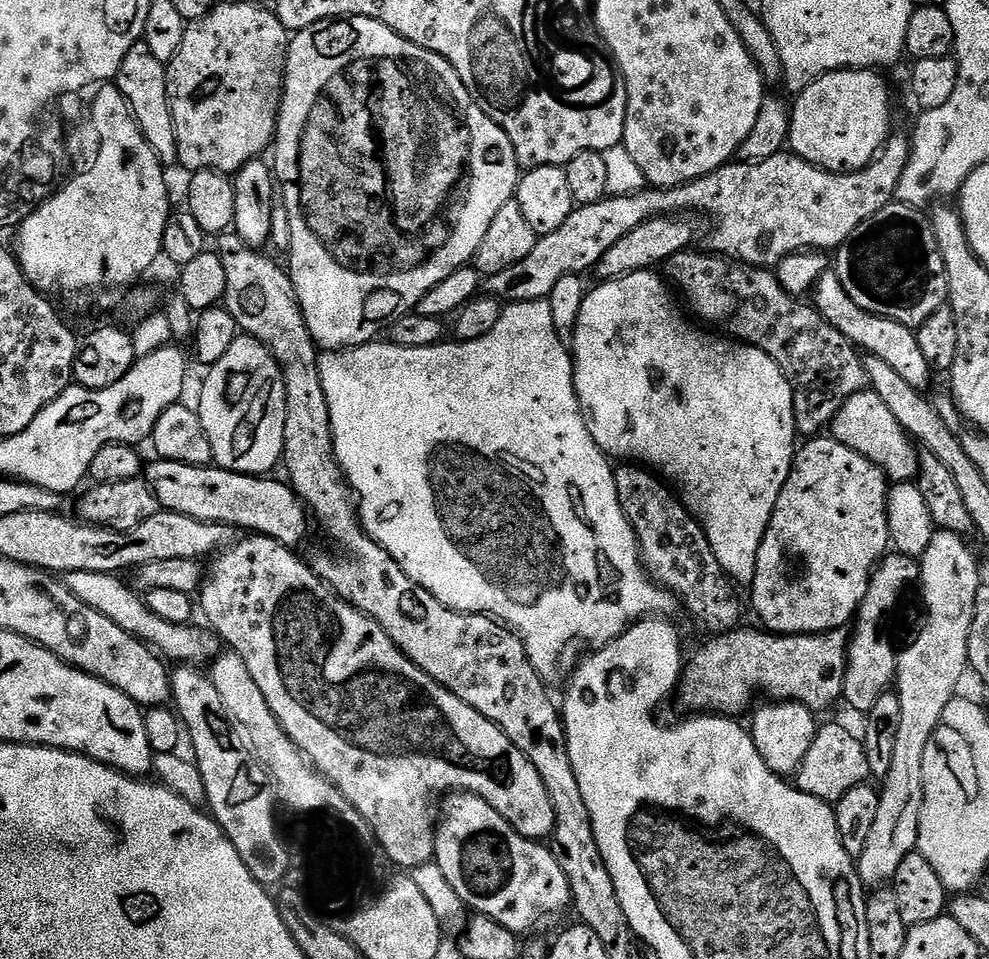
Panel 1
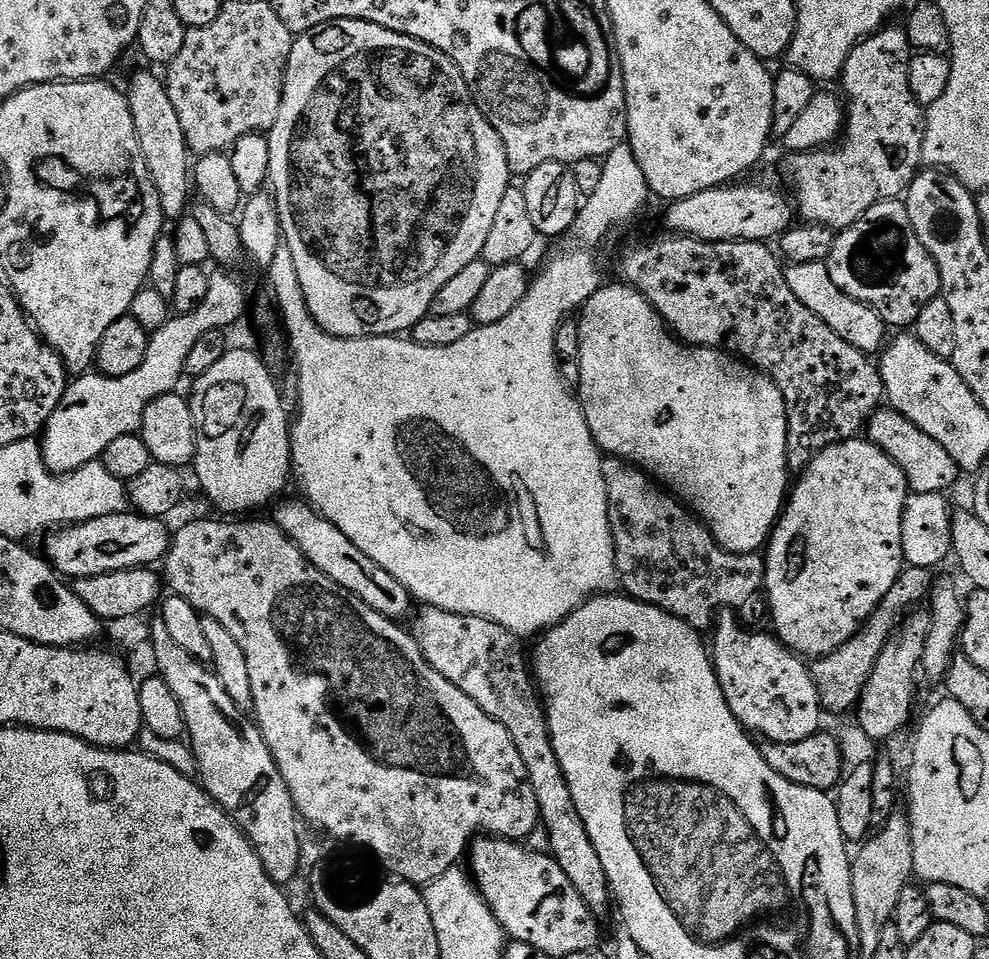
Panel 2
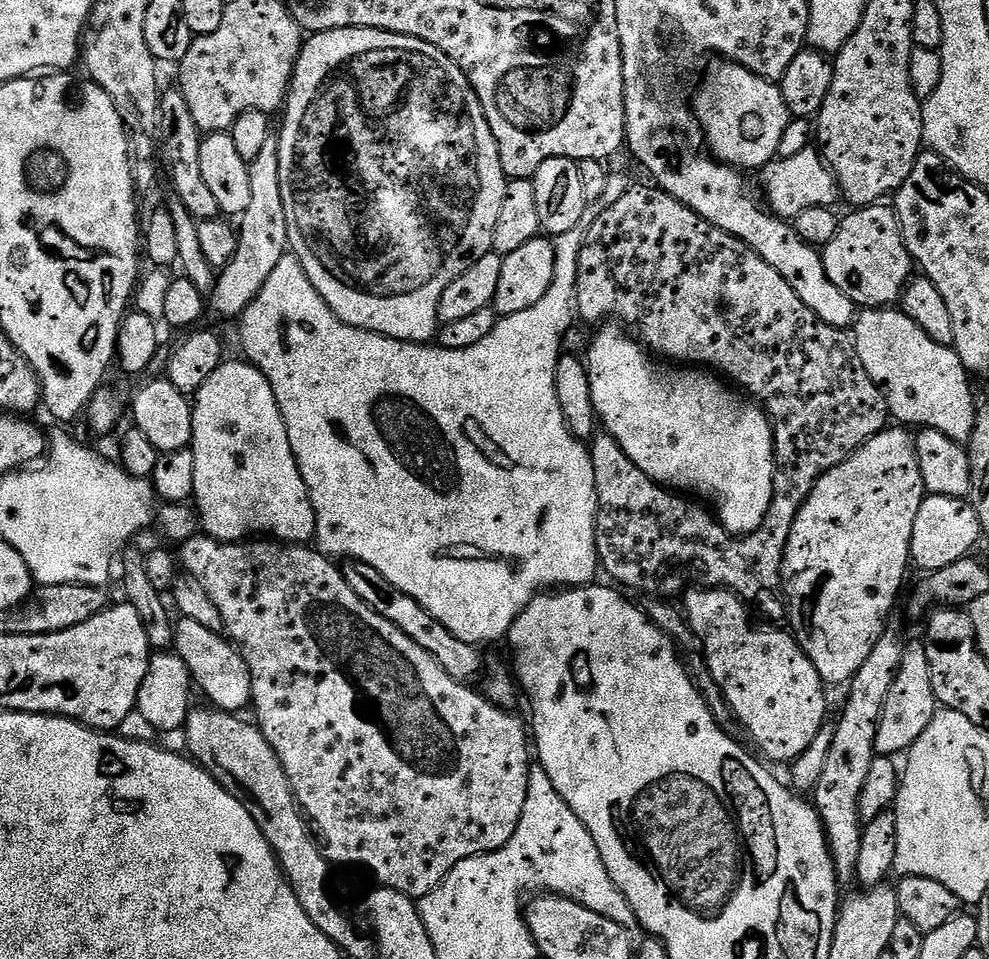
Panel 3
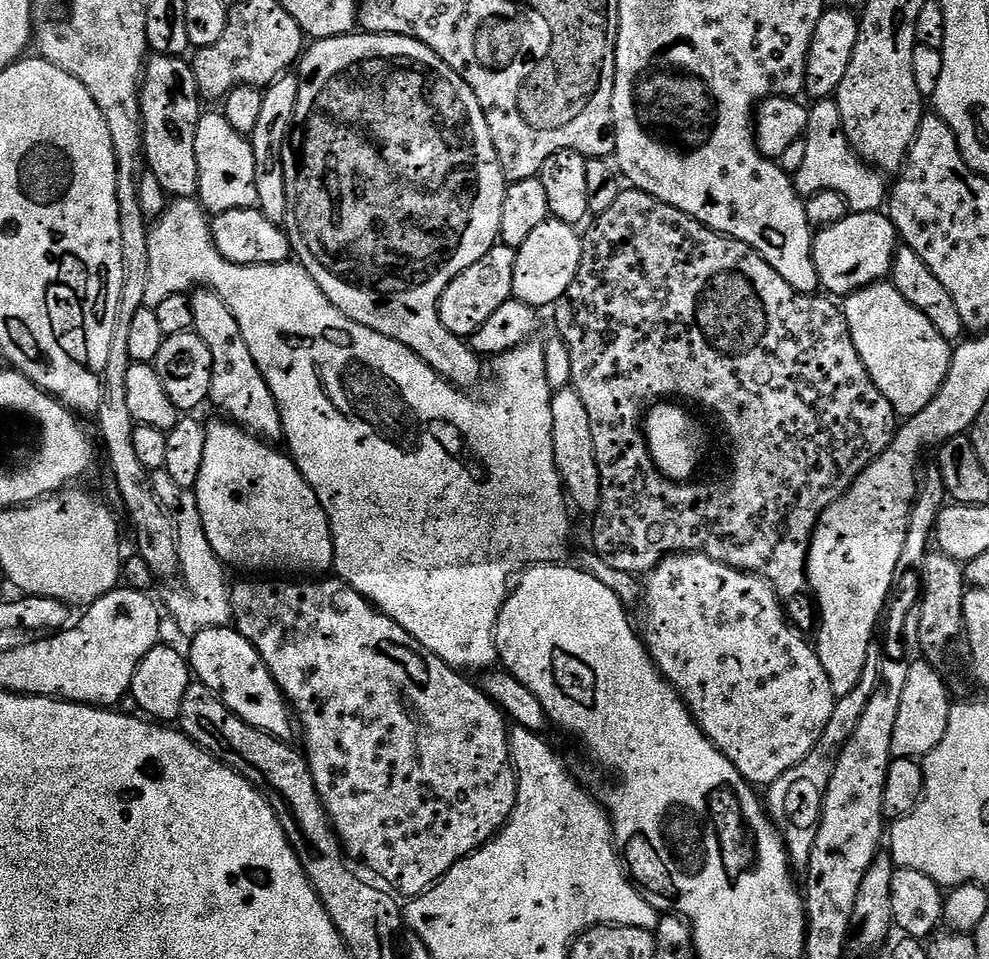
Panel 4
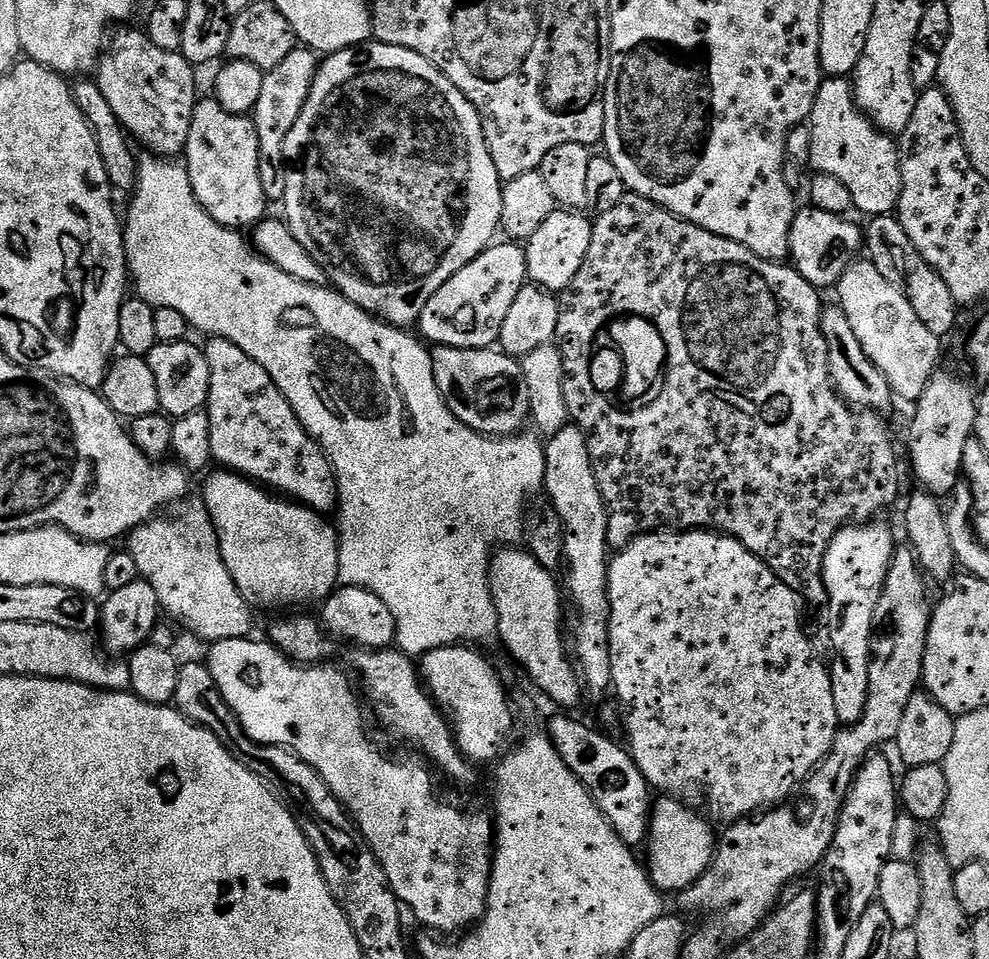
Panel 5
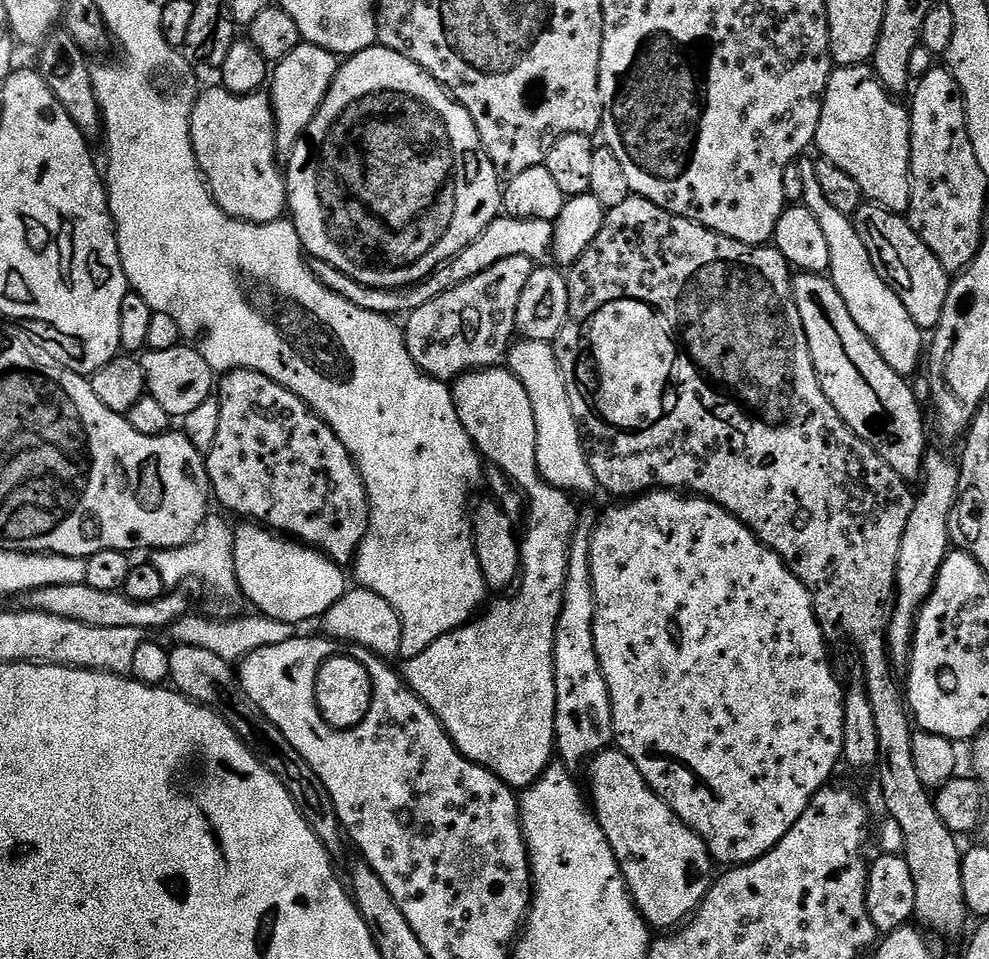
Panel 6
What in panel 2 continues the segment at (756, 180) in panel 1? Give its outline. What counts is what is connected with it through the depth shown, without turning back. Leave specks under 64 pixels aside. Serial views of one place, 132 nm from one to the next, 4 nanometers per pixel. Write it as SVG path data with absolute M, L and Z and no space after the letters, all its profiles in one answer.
M885 26L879 32L865 36L854 46L850 58L846 58L846 66L838 81L839 87L844 87L843 95L846 97L843 139L835 146L825 146L811 152L793 152L787 157L789 160L784 164L784 172L788 175L789 186L796 191L795 211L805 224L821 224L833 230L854 226L854 222L858 222L858 218L862 218L862 214L866 214L866 210L870 210L878 202L901 199L907 193L916 173L921 171L926 112L914 98L914 94L910 94L908 67L914 49L908 41L905 29L892 27Z

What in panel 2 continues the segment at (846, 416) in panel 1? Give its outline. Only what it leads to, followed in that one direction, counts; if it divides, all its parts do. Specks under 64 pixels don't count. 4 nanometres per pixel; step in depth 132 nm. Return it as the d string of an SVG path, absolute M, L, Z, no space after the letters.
M890 406L881 407L868 419L866 438L874 446L878 446L878 450L887 454L900 467L902 474L906 474L908 486L912 492L944 494L949 491L947 488L956 479L961 479L960 468L954 462L954 458L950 458L950 454L946 454L946 449L939 442L934 442L934 438L930 438L930 434L918 430L918 426L914 426L914 422L910 422L901 412L895 412Z

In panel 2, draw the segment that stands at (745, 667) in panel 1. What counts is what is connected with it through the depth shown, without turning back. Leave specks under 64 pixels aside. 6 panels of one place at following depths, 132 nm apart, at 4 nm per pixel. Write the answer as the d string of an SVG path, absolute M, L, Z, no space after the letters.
M905 567L900 577L890 586L886 598L878 602L876 609L866 618L866 622L860 627L860 631L850 638L838 650L834 650L829 656L821 656L813 659L810 664L812 681L818 690L821 709L828 712L848 712L851 713L860 702L860 695L878 662L878 654L893 639L896 632L896 623L900 620L904 608L912 608L915 604L920 604L929 599L934 587L933 573L927 568Z

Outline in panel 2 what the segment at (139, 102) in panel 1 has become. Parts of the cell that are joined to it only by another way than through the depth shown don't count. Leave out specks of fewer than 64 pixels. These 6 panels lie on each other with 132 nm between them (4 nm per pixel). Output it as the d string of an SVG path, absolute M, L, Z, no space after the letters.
M136 72L126 87L130 114L134 118L134 130L138 134L138 146L142 146L142 158L146 158L146 166L150 170L150 178L154 182L154 190L158 190L160 209L164 211L164 219L176 222L189 211L188 195L193 195L194 184L190 179L190 153L186 142L186 133L182 130L182 121L178 119L178 110L174 110L174 102L170 102L168 85L152 72Z

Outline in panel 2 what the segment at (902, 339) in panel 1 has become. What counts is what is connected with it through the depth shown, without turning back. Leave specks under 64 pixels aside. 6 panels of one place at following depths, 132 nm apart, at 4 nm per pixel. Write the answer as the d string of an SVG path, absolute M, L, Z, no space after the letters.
M815 260L805 264L788 264L784 268L784 277L790 290L794 290L794 298L798 298L806 310L814 310L814 314L818 314L818 318L822 318L822 322L826 322L826 326L838 334L838 338L869 354L879 353L885 347L890 336L889 325L873 308L850 298L850 294L834 286L834 278L830 278L827 263Z

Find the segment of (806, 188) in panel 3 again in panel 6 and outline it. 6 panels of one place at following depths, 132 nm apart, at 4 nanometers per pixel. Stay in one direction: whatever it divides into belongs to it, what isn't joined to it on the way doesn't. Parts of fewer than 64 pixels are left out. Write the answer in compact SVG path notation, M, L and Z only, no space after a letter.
M867 63L845 64L843 66L833 67L832 74L828 77L826 94L822 100L822 114L818 118L818 130L816 131L814 148L815 151L820 151L819 155L823 159L834 162L840 170L846 170L850 174L850 178L854 178L854 182L858 182L858 190L865 201L880 204L892 212L904 214L907 213L908 207L910 206L910 190L912 189L912 175L910 174L910 112L905 105L903 108L896 100L899 99L893 93L889 92L879 77L876 76L875 68L869 66Z

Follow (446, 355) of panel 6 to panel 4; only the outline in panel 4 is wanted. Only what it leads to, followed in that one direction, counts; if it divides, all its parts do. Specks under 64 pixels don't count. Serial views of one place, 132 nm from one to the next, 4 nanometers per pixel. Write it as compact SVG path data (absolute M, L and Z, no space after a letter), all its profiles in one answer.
M502 243L495 244L489 252L482 254L474 266L462 270L458 278L451 280L438 302L438 314L442 326L450 334L461 338L470 338L502 306L502 302L513 299L514 262L516 249L507 248Z

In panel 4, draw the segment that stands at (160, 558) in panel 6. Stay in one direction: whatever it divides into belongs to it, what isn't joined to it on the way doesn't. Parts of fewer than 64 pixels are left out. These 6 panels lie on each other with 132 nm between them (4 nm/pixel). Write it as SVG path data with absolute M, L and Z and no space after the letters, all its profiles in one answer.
M164 469L152 473L152 485L165 515L172 517L175 524L180 580L184 582L185 588L185 590L167 594L166 604L164 603L167 615L174 619L188 638L204 629L225 627L232 616L230 584L229 581L226 582L225 565L217 558L210 542L207 541L195 491L179 486L178 482Z

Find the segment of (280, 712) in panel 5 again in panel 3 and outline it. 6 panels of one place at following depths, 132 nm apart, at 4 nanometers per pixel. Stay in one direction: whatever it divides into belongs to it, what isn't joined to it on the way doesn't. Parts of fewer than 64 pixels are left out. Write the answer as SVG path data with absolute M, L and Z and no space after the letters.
M180 618L174 625L174 651L182 658L182 662L186 662L193 685L199 691L200 688L204 691L208 699L205 701L222 712L243 713L243 708L247 709L252 703L252 679L240 649L221 633L206 630L206 626L201 626L199 622Z

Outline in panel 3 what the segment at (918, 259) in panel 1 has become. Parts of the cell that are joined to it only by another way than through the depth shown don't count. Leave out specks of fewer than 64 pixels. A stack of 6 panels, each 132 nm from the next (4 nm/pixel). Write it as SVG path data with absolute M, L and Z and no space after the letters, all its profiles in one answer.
M879 203L849 211L849 216L845 215L840 221L838 234L834 234L831 242L825 244L822 249L824 269L830 282L834 282L834 286L838 286L838 290L842 290L846 298L850 298L864 310L895 305L908 281L914 276L914 261L908 253L904 236L900 233L900 220L891 207L884 207L883 203Z

